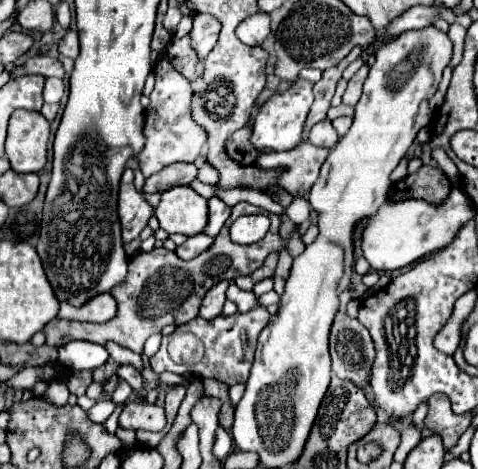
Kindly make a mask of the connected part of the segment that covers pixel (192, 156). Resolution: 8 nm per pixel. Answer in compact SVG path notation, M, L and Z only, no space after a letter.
M162 58L154 66L156 86L150 94L150 106L146 108L146 120L144 120L144 138L146 144L138 154L140 170L144 176L152 176L174 162L194 162L206 144L206 132L202 126L198 126L190 114L190 102L192 102L192 88L188 78L182 78L178 70L170 68L170 60Z

